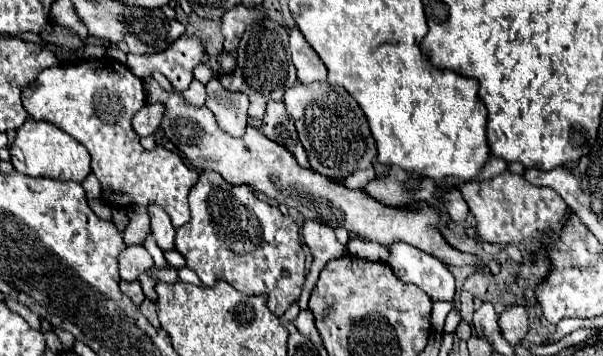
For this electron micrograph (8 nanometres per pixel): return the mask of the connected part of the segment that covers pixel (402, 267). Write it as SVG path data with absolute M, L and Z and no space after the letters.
M397 241L397 245L389 247L387 265L403 283L413 283L421 287L435 301L453 303L455 295L455 279L449 273L447 265L437 257Z

